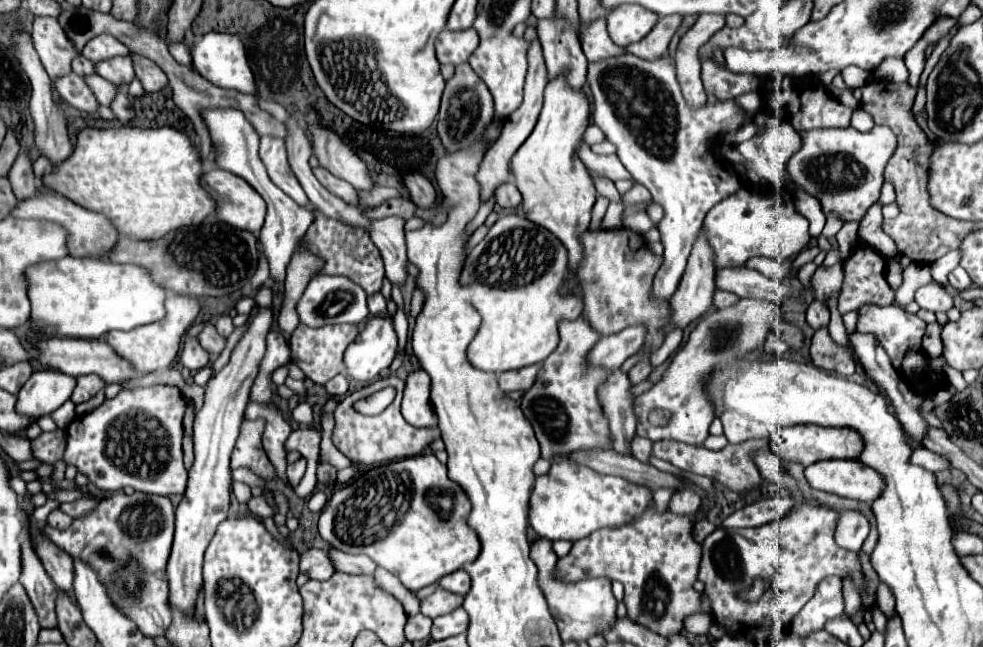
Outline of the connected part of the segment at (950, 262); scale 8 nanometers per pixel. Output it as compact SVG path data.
M954 249L954 251L950 251L946 257L942 257L942 259L938 259L930 269L932 269L932 277L934 277L934 281L938 281L938 283L942 283L942 285L948 285L948 273L958 265L958 259L960 259L960 249Z

